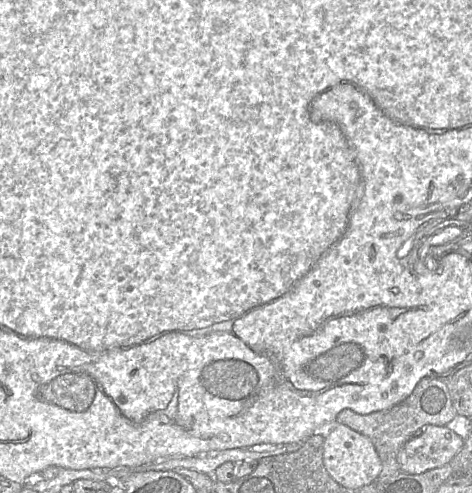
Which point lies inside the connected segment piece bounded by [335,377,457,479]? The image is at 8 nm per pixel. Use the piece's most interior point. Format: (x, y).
(430, 403)

